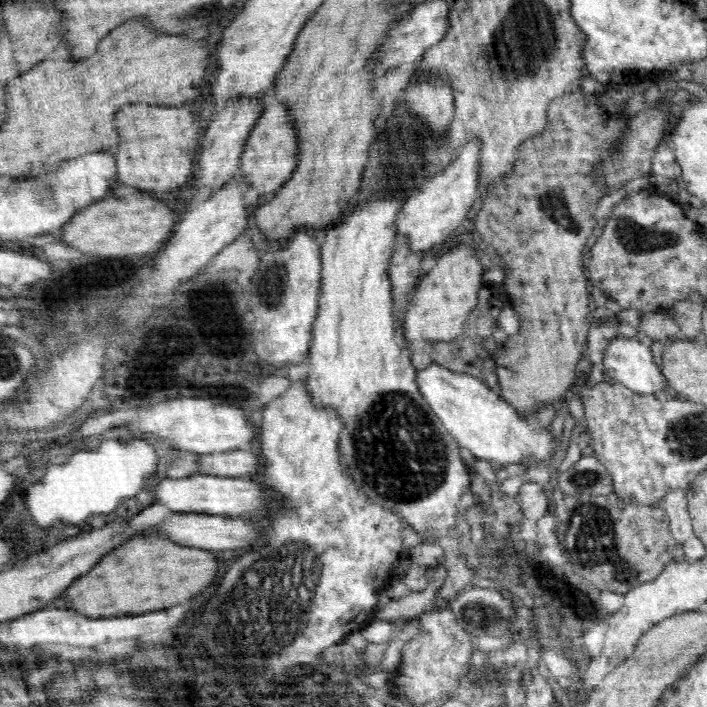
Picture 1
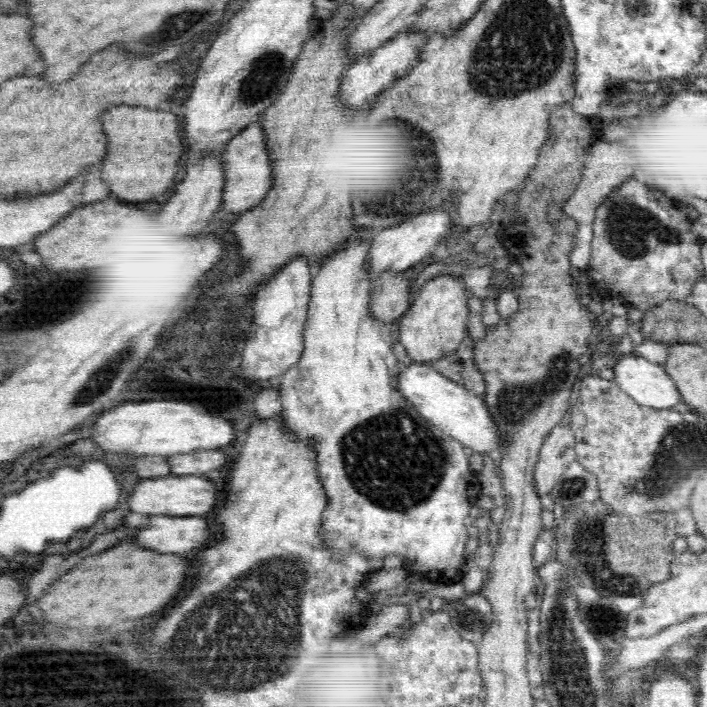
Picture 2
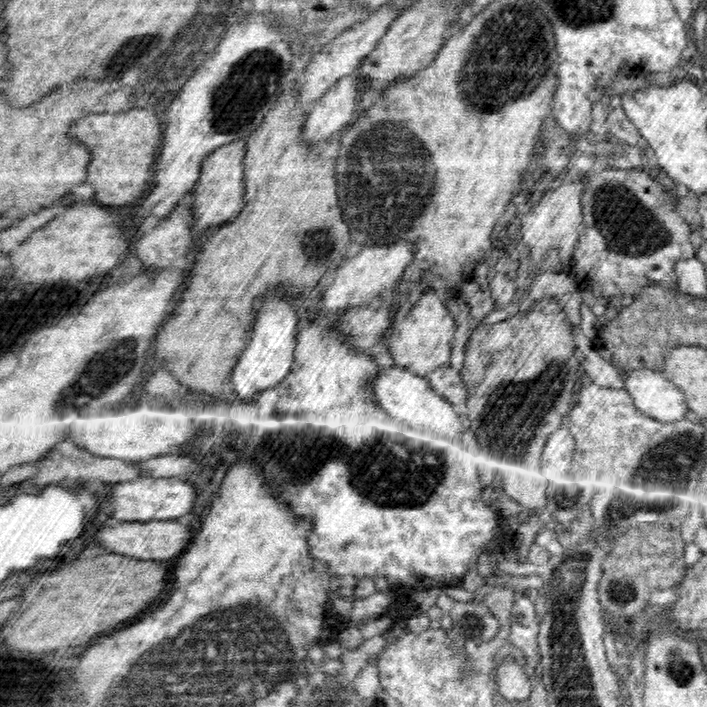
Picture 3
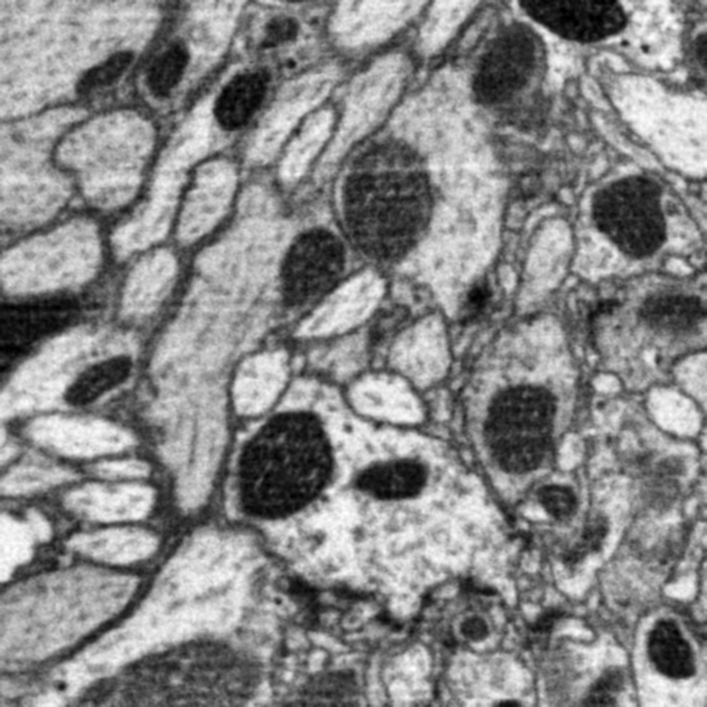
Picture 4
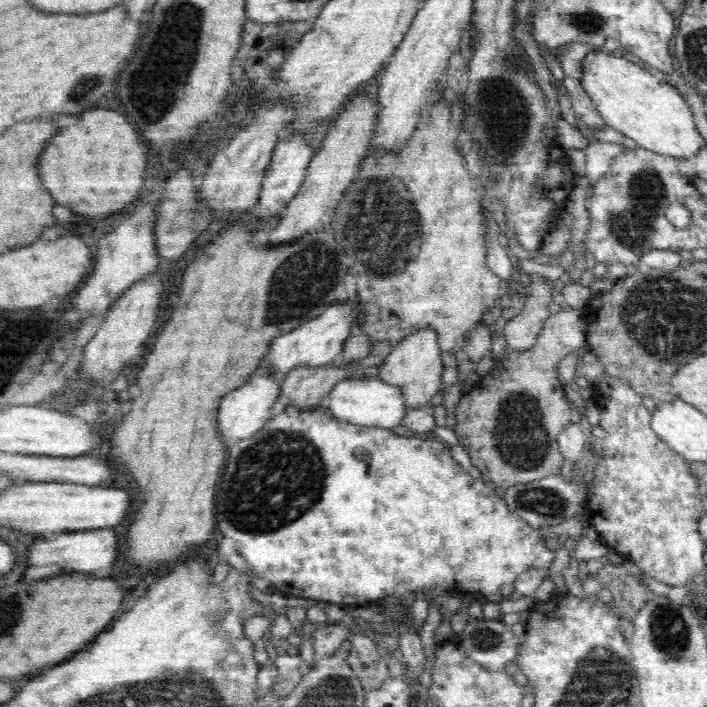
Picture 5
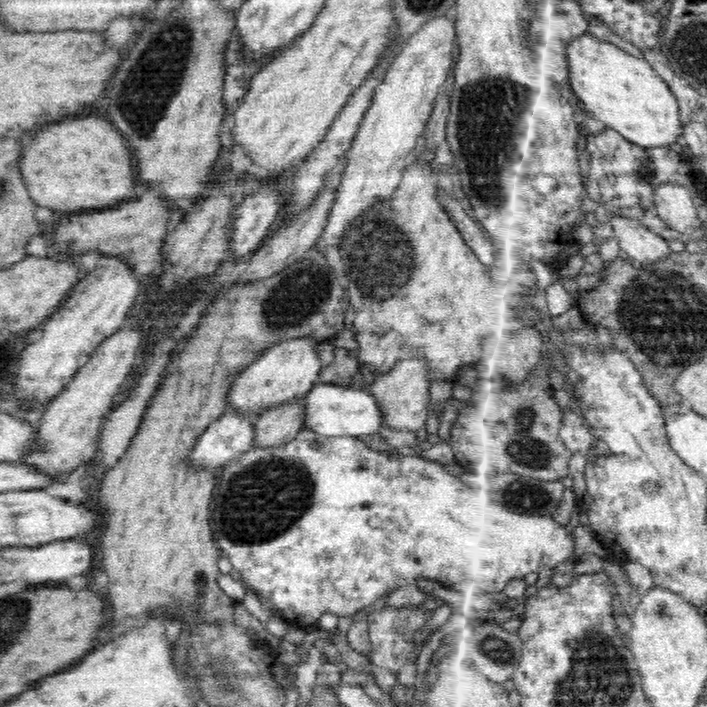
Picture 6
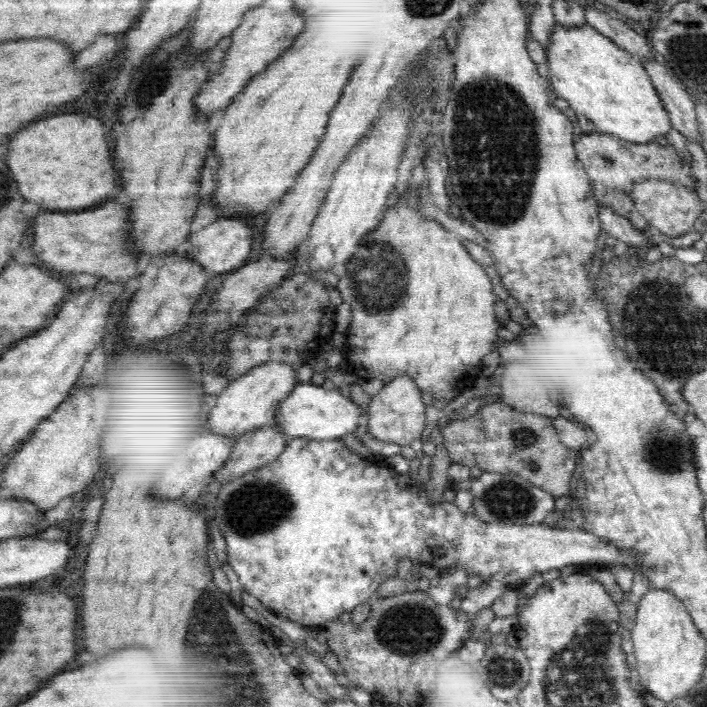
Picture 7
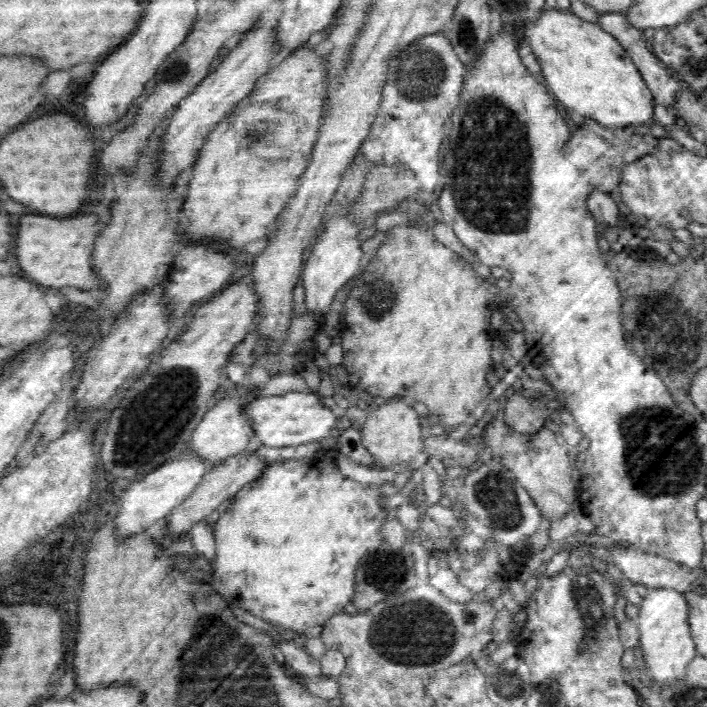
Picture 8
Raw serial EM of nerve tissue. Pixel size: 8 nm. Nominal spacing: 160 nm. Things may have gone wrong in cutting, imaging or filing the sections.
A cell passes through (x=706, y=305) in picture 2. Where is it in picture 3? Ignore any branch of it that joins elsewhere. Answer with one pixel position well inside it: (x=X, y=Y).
(x=692, y=279)

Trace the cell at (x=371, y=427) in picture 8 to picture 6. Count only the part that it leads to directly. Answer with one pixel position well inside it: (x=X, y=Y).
(x=404, y=394)

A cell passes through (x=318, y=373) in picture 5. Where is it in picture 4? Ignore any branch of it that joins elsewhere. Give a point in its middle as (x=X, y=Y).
(x=347, y=358)

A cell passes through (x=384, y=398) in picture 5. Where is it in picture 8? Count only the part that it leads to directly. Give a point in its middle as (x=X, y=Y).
(x=289, y=419)

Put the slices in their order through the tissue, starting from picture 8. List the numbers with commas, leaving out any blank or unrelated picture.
8, 7, 6, 5, 4, 3, 2, 1

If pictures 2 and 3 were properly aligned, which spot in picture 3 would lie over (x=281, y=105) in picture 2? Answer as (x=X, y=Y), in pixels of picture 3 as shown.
(x=276, y=104)

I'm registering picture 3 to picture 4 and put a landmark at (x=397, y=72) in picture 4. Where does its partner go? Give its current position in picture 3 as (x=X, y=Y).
(x=392, y=71)

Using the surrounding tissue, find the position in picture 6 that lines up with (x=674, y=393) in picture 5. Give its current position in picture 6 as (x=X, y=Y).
(x=675, y=388)

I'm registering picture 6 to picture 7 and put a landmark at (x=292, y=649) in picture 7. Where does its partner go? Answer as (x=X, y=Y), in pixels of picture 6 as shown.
(x=291, y=654)

